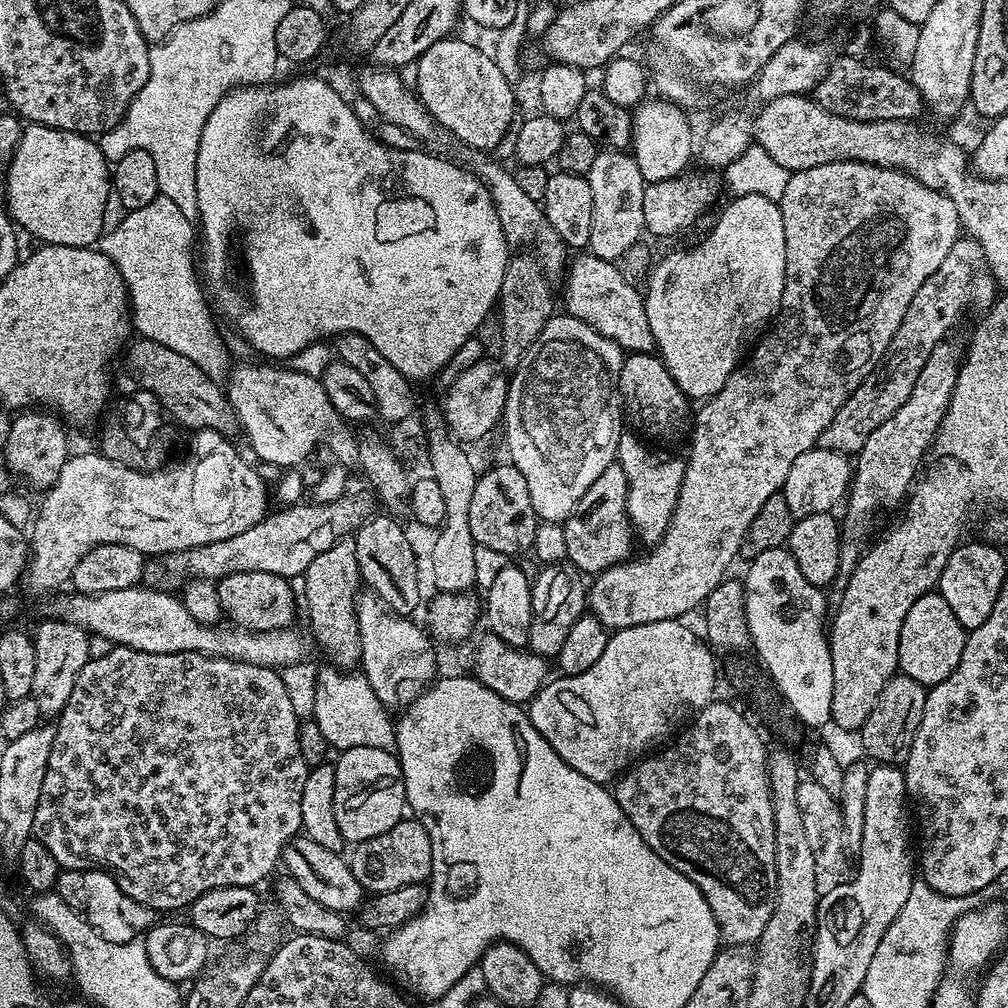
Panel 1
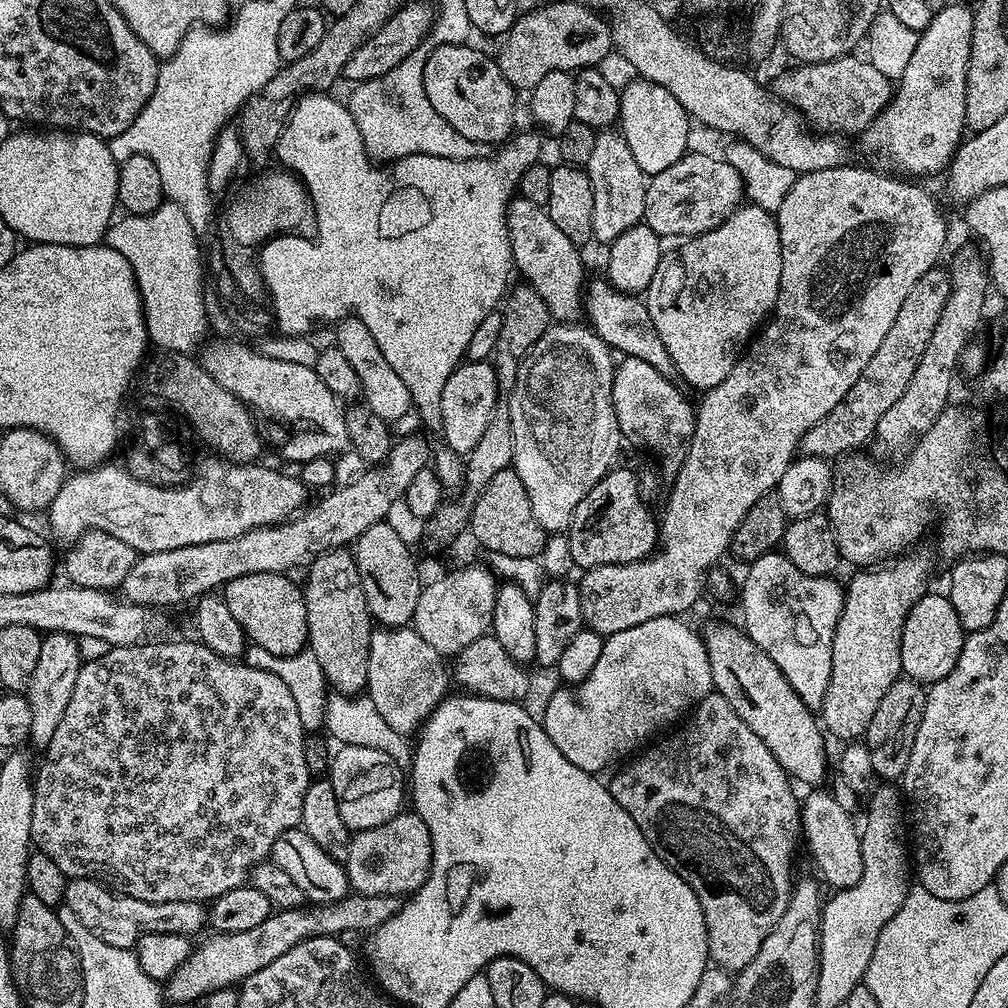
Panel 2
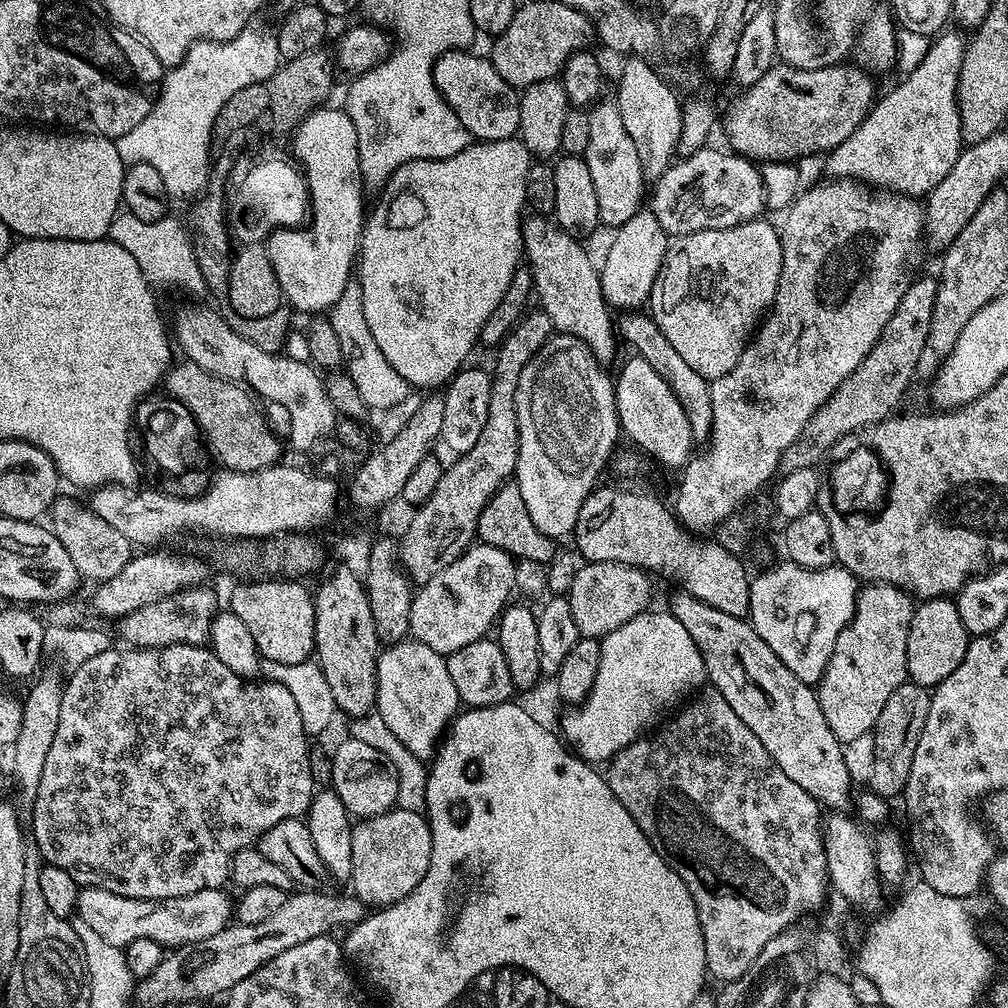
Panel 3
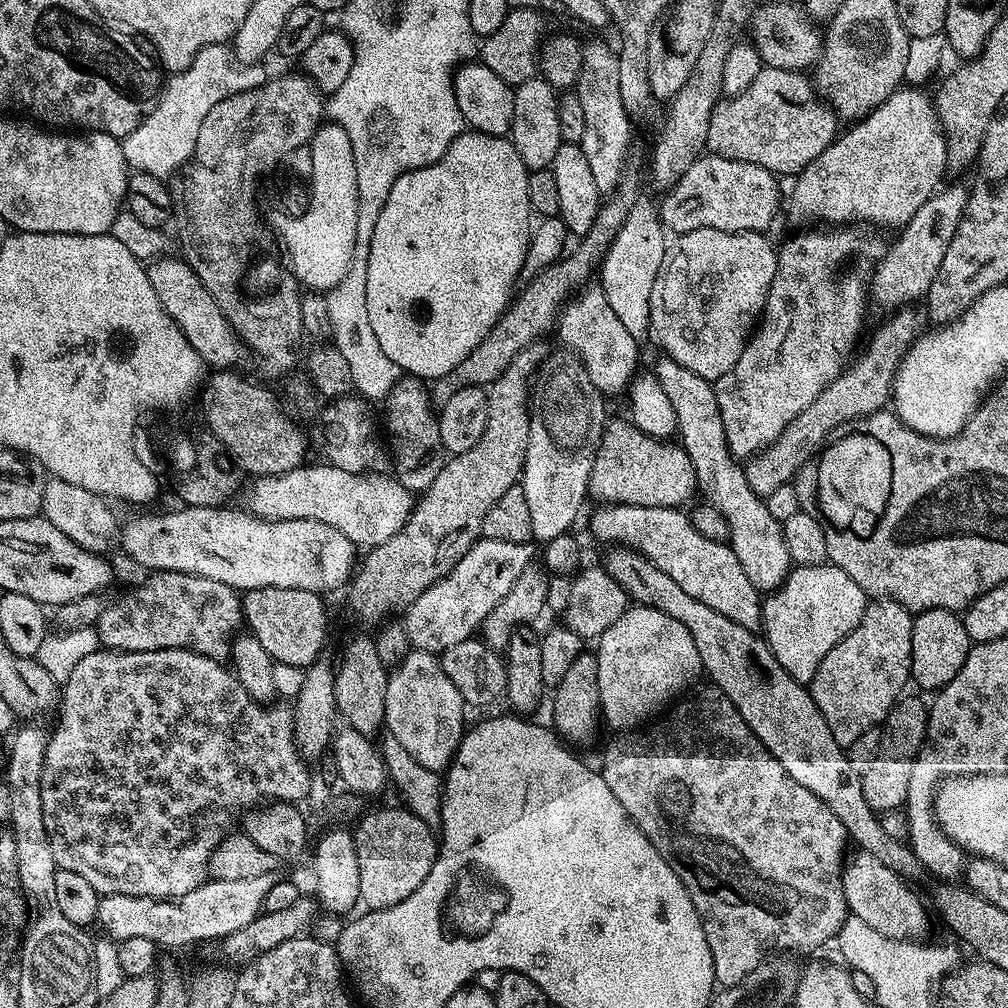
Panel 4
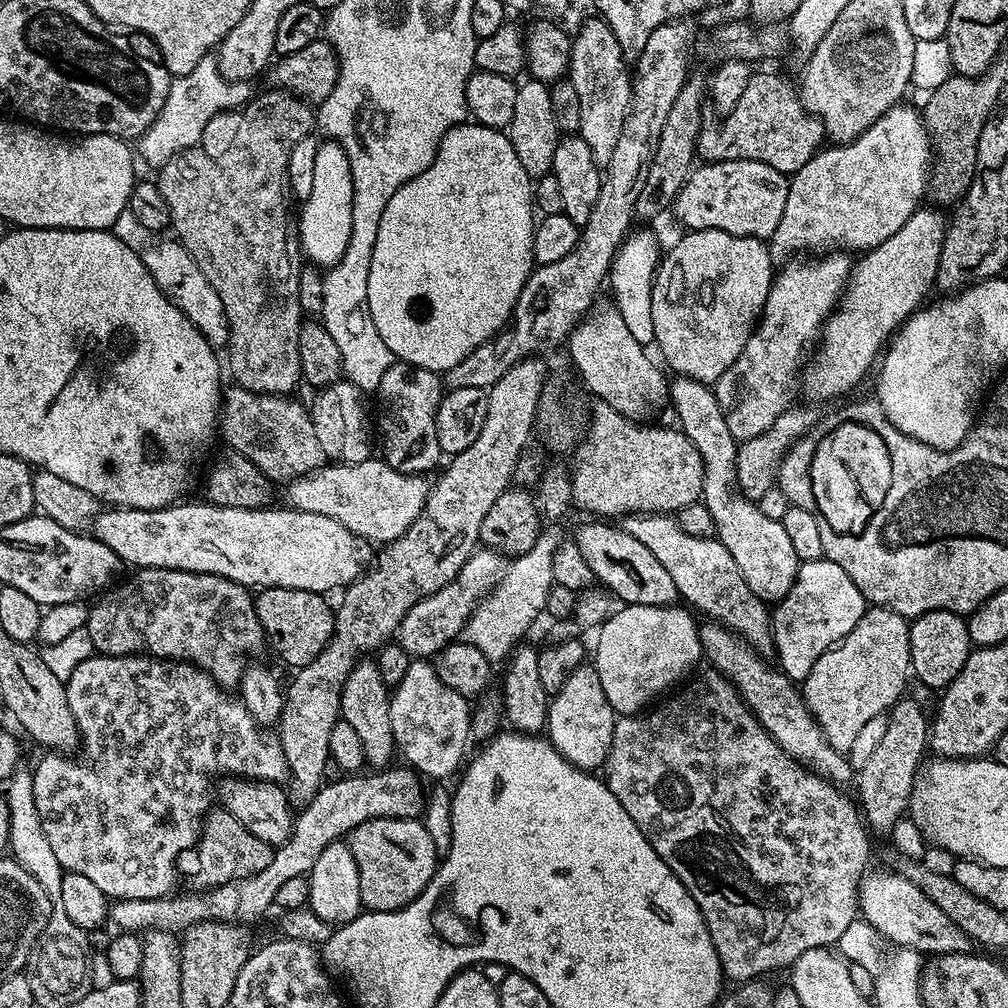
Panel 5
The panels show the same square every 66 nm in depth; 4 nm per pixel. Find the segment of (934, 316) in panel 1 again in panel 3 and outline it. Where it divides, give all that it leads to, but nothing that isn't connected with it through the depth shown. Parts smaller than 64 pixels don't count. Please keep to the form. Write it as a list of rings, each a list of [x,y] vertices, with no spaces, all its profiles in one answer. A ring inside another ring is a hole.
[[[924,276],[921,280],[913,279],[898,302],[898,310],[886,322],[878,342],[862,358],[858,370],[834,390],[834,394],[810,418],[800,437],[793,442],[786,453],[786,464],[789,469],[801,467],[802,462],[808,466],[819,465],[824,455],[835,449],[843,436],[850,436],[865,428],[886,420],[897,411],[900,399],[908,388],[908,383],[916,376],[918,354],[926,346],[926,334],[930,334],[930,318],[934,310],[936,297],[936,280]]]

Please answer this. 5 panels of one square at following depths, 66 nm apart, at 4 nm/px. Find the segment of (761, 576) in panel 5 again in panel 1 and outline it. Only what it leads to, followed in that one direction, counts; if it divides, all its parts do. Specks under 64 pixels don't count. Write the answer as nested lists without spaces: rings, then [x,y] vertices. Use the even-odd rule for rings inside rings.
[[[576,254],[566,268],[564,283],[564,308],[567,315],[586,322],[598,334],[610,338],[625,353],[656,352],[654,330],[646,318],[645,293],[640,292],[620,273],[619,263],[603,260],[591,254]]]

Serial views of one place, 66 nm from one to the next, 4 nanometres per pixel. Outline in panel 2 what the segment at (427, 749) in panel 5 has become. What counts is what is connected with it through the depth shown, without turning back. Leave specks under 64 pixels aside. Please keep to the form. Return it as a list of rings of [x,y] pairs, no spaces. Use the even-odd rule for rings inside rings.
[[[412,626],[406,628],[380,628],[373,631],[370,638],[369,650],[369,676],[366,694],[378,706],[378,714],[386,718],[386,723],[398,734],[405,738],[419,733],[428,715],[441,704],[445,696],[449,695],[448,680],[450,684],[450,672],[444,669],[445,657],[438,650],[430,646],[425,639],[420,638]]]

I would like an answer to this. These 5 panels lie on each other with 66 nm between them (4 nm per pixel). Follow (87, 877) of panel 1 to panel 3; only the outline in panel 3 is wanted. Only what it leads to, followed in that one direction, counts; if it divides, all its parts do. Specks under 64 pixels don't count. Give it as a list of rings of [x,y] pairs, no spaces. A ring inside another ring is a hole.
[[[84,886],[76,899],[75,915],[94,934],[115,948],[125,948],[134,938],[150,938],[165,949],[181,948],[184,944],[197,944],[218,930],[227,928],[234,916],[234,900],[227,896],[224,888],[203,888],[194,894],[165,900],[143,900],[126,898],[105,888]]]

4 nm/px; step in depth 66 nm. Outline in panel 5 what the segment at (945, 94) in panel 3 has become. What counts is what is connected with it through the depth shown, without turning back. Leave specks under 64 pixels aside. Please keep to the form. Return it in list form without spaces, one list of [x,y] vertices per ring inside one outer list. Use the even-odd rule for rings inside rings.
[[[904,102],[896,104],[890,110],[886,110],[886,114],[882,114],[882,118],[878,118],[878,122],[874,122],[874,126],[870,126],[861,136],[854,138],[849,144],[825,147],[823,150],[817,152],[816,155],[812,156],[810,162],[806,162],[806,166],[802,166],[797,172],[791,173],[788,181],[789,193],[786,197],[786,210],[782,213],[778,228],[774,230],[771,239],[767,241],[768,253],[770,254],[773,265],[787,265],[789,261],[791,261],[788,259],[790,259],[795,252],[827,254],[837,250],[853,250],[852,248],[857,248],[857,253],[863,254],[867,252],[869,248],[886,242],[886,238],[890,238],[890,234],[894,234],[898,230],[902,230],[902,226],[906,226],[909,218],[916,213],[917,208],[921,207],[923,200],[920,199],[925,199],[928,186],[928,173],[934,159],[932,142],[929,140],[928,132],[924,128],[921,113],[917,111],[917,109],[915,112],[914,109],[907,108],[906,105],[907,103]]]

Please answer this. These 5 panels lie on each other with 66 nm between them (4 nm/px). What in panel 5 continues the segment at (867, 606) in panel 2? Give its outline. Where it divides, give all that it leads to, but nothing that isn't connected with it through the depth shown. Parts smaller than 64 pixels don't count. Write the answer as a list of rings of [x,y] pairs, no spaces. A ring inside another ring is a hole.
[[[869,607],[862,614],[858,626],[850,630],[848,637],[826,650],[826,654],[822,654],[822,658],[818,658],[814,666],[810,666],[810,674],[802,681],[802,695],[826,742],[830,742],[836,752],[848,753],[850,746],[854,746],[858,733],[862,731],[862,726],[866,726],[870,718],[885,715],[905,695],[904,687],[912,672],[909,627],[909,621],[894,610]]]

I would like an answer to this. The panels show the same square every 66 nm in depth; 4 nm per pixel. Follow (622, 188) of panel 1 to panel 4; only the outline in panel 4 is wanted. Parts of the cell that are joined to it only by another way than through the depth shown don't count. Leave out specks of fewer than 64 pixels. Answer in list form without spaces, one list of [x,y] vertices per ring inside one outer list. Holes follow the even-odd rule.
[[[585,43],[583,49],[578,95],[586,131],[579,146],[582,154],[586,154],[586,163],[590,165],[594,182],[598,182],[598,190],[602,194],[612,194],[620,187],[620,179],[626,171],[624,163],[628,160],[628,146],[632,142],[633,121],[622,106],[622,90],[618,90],[619,55],[604,44]]]

